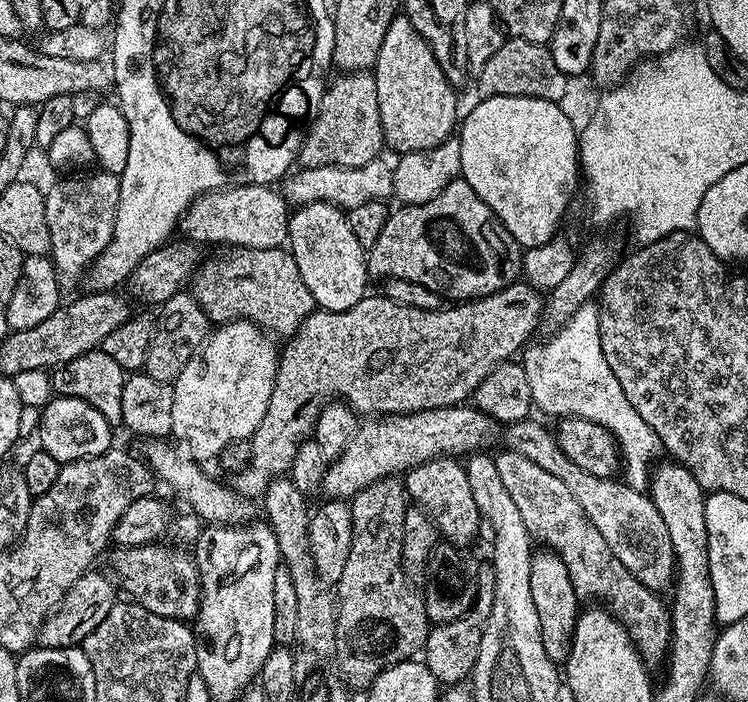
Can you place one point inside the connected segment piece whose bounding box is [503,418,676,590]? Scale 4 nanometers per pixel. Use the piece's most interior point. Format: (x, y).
(629, 521)

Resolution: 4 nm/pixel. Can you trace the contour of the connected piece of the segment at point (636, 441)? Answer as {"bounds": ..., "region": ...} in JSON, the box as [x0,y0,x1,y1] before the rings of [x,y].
{"bounds":[522,302,658,481],"region":[[[589,302],[578,306],[572,317],[549,336],[552,337],[545,344],[529,343],[522,352],[533,405],[548,416],[581,416],[583,420],[601,424],[618,441],[623,467],[628,467],[629,474],[633,476],[631,479],[647,481],[653,463],[652,455],[656,448],[658,452],[656,435],[642,414],[638,414],[638,410],[626,402],[622,382],[614,378],[614,370],[610,370],[606,363],[606,354],[602,354],[599,303]]]}

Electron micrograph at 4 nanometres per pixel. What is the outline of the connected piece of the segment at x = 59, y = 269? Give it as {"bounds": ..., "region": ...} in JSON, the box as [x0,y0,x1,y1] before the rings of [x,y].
{"bounds":[44,170,120,281],"region":[[[103,170],[89,171],[87,174],[72,174],[69,180],[60,180],[52,189],[44,192],[46,202],[46,226],[50,232],[48,252],[52,267],[61,281],[76,280],[91,269],[93,262],[102,254],[114,234],[116,207],[120,197],[119,175]]]}

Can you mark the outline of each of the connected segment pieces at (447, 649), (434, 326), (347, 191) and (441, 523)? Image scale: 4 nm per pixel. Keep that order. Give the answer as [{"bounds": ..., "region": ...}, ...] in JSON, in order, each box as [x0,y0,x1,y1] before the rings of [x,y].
[{"bounds":[422,566,494,686],"region":[[[480,566],[476,569],[476,597],[472,608],[462,618],[454,618],[454,622],[437,624],[429,627],[428,637],[422,649],[422,663],[434,674],[437,682],[444,686],[454,686],[471,677],[472,668],[478,658],[478,650],[484,633],[484,623],[494,602],[494,570],[491,566]]]},{"bounds":[234,282,545,494],"region":[[[527,282],[508,284],[502,290],[498,290],[489,296],[477,296],[475,300],[465,300],[448,306],[452,308],[441,306],[429,312],[418,310],[414,306],[398,306],[390,297],[383,294],[372,295],[364,295],[357,304],[350,306],[350,310],[342,310],[341,312],[312,311],[300,323],[296,333],[285,343],[288,345],[282,348],[276,361],[276,377],[274,378],[274,390],[270,394],[270,406],[266,406],[266,415],[262,417],[262,422],[258,422],[258,430],[254,430],[254,434],[250,438],[252,457],[249,458],[248,465],[236,476],[236,481],[234,481],[236,491],[245,494],[253,494],[252,492],[260,494],[267,488],[270,477],[285,475],[292,467],[294,454],[298,450],[298,446],[303,440],[307,440],[313,435],[318,414],[324,409],[325,404],[335,401],[337,398],[346,402],[353,412],[364,418],[383,418],[405,412],[425,412],[435,408],[454,408],[463,405],[467,401],[464,399],[467,396],[469,399],[475,393],[476,387],[484,381],[486,374],[490,374],[490,370],[500,364],[511,361],[515,357],[512,355],[516,351],[517,355],[525,347],[526,341],[529,339],[527,336],[531,334],[536,324],[538,326],[541,323],[545,301],[541,289],[534,288]]]},{"bounds":[282,158,393,210],"region":[[[377,158],[366,162],[366,166],[354,166],[353,168],[343,168],[342,166],[300,168],[293,171],[283,181],[282,195],[292,206],[322,202],[332,204],[341,210],[360,206],[362,202],[387,201],[393,195],[392,168],[384,165],[382,161],[383,159]]]},{"bounds":[402,455,482,546],"region":[[[451,455],[435,456],[432,460],[426,460],[408,469],[402,483],[407,495],[435,519],[439,535],[447,543],[468,546],[475,538],[480,524],[482,528],[482,517],[470,490],[467,467],[456,460],[459,459]]]}]

